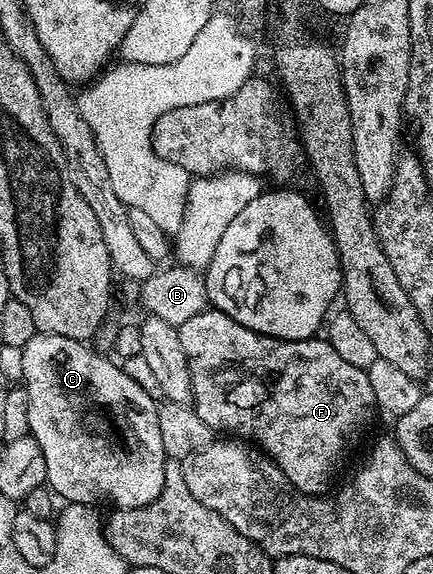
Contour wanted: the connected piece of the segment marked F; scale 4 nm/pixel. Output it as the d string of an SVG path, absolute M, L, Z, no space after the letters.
M213 308L202 310L196 316L192 316L192 320L184 320L184 324L178 327L178 335L180 336L180 345L184 348L184 360L188 364L188 372L190 373L190 383L194 393L192 405L194 411L200 416L200 420L204 420L204 424L208 424L208 428L212 432L227 430L230 433L227 435L233 436L238 440L245 440L261 450L278 467L282 477L290 483L297 493L307 496L321 495L325 491L322 489L333 480L334 473L338 470L338 465L345 460L346 449L349 448L350 441L369 424L370 417L376 414L374 397L372 396L372 384L368 384L366 370L353 364L348 364L325 337L315 336L304 340L296 340L295 342L269 338L260 332L252 332L252 328L244 328L240 324L236 324L236 320L232 320L232 316Z

